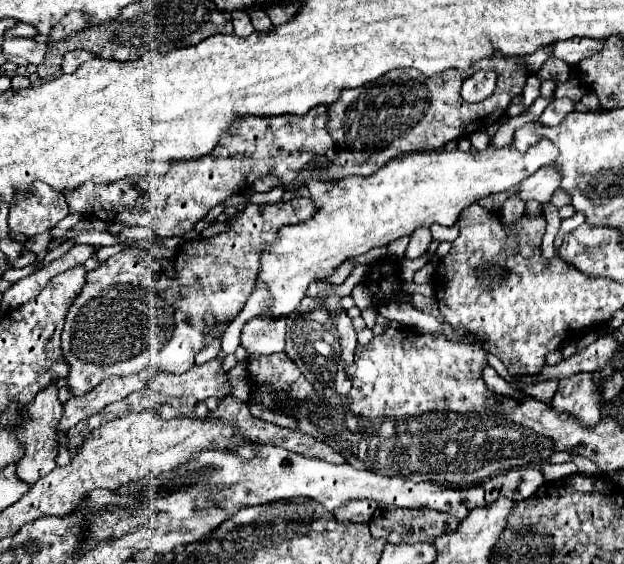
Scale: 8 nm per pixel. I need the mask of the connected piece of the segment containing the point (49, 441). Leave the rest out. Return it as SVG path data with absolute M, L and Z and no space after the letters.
M49 384L45 390L41 390L33 402L29 402L27 406L27 414L29 414L29 422L17 426L17 438L25 444L25 456L17 462L17 478L21 478L23 482L29 482L31 486L45 474L49 474L51 470L55 470L55 456L57 456L57 448L59 448L59 434L57 434L57 422L61 420L61 402L57 398L57 384Z

